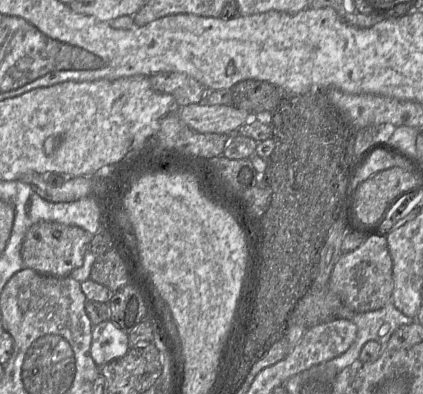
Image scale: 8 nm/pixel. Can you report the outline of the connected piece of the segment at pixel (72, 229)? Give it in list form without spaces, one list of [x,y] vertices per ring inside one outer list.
[[[38,222],[32,225],[23,240],[21,256],[25,267],[41,274],[54,277],[65,277],[84,263],[84,256],[90,248],[93,236],[78,227],[57,222]]]

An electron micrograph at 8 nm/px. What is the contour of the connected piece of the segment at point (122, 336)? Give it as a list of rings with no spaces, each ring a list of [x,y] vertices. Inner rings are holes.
[[[110,319],[93,326],[90,353],[99,368],[122,358],[130,348],[128,333]]]

